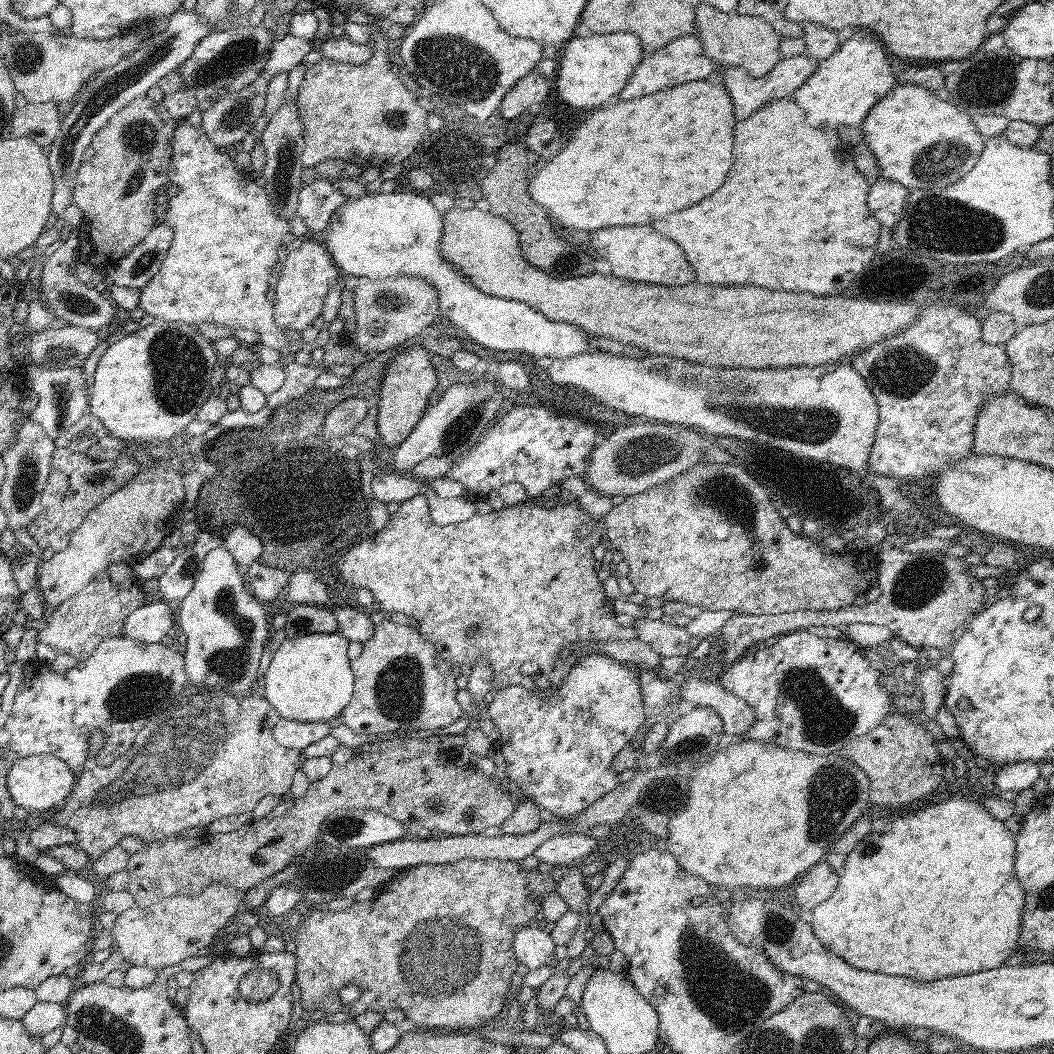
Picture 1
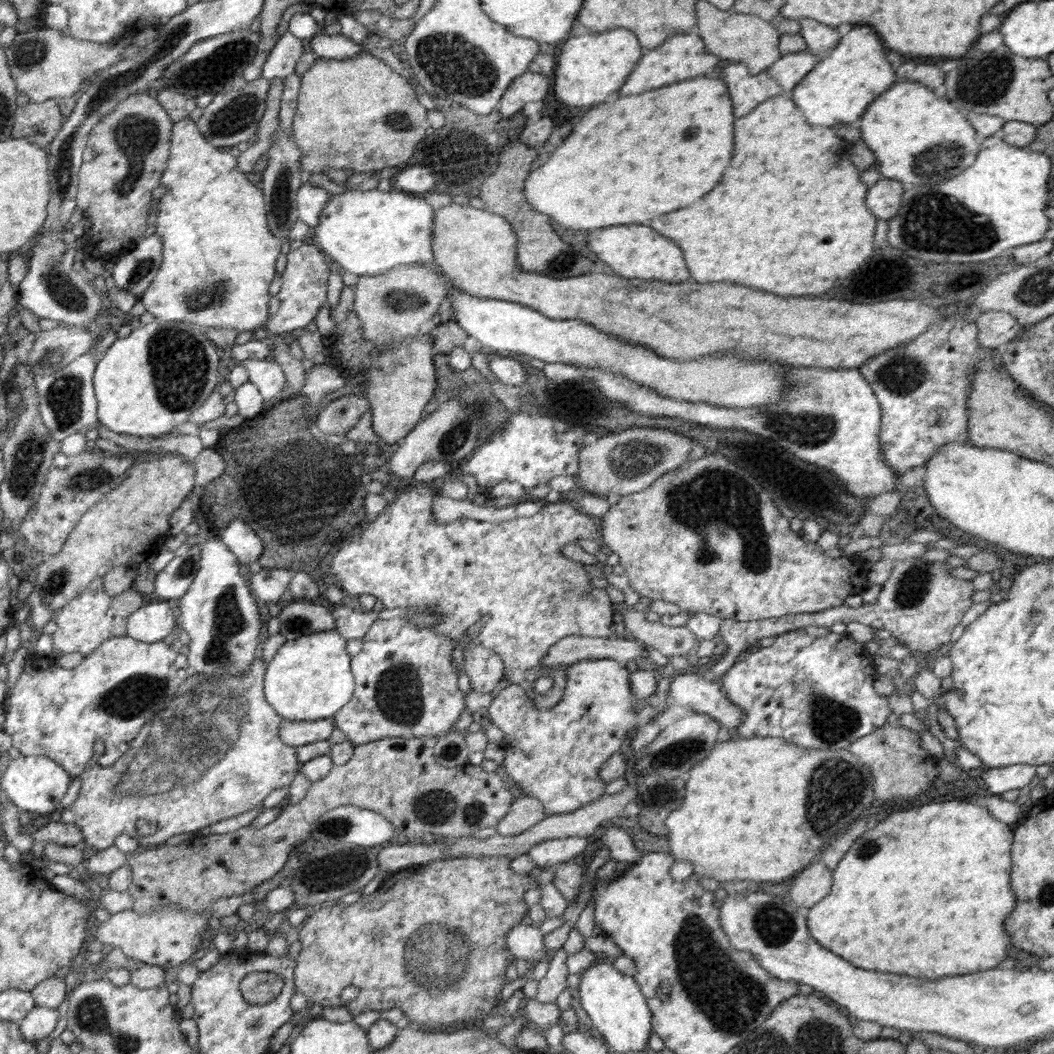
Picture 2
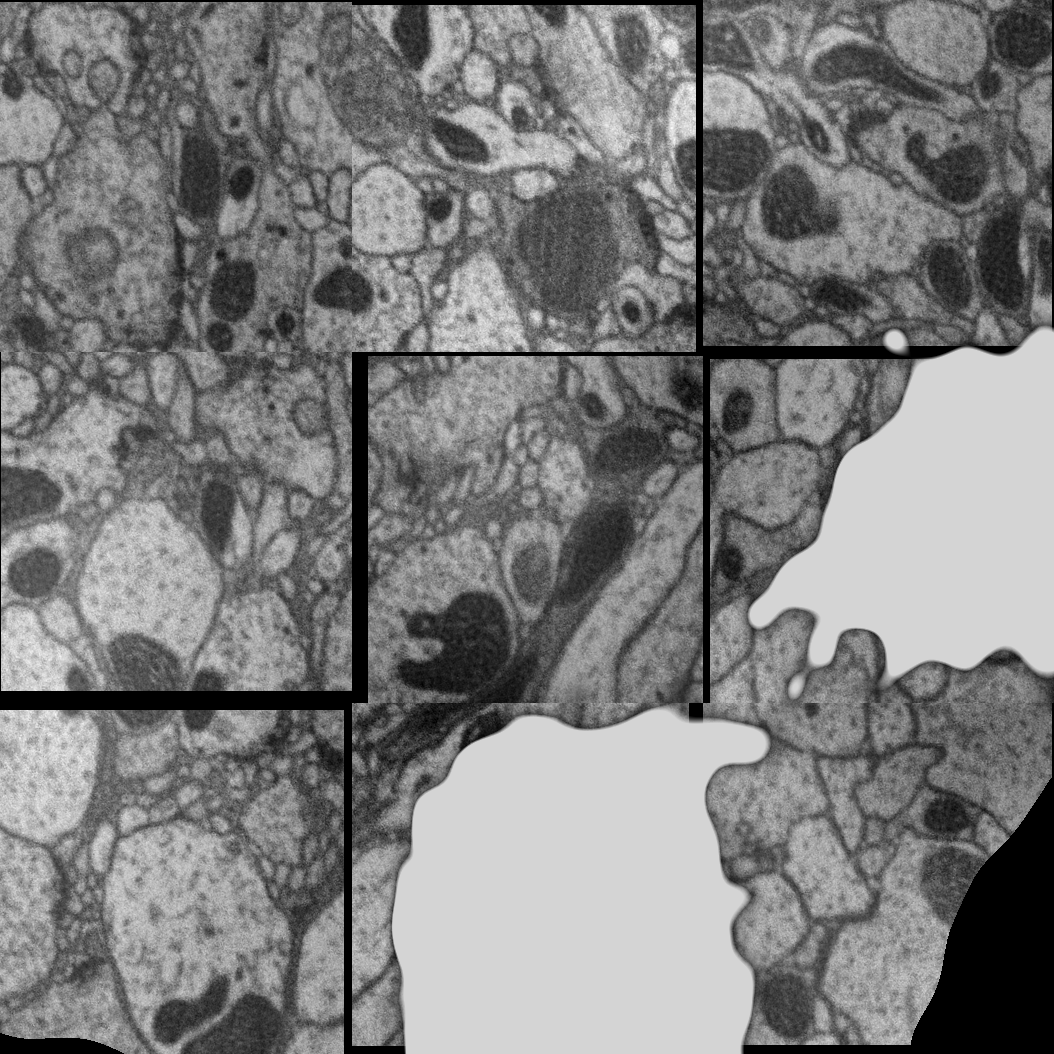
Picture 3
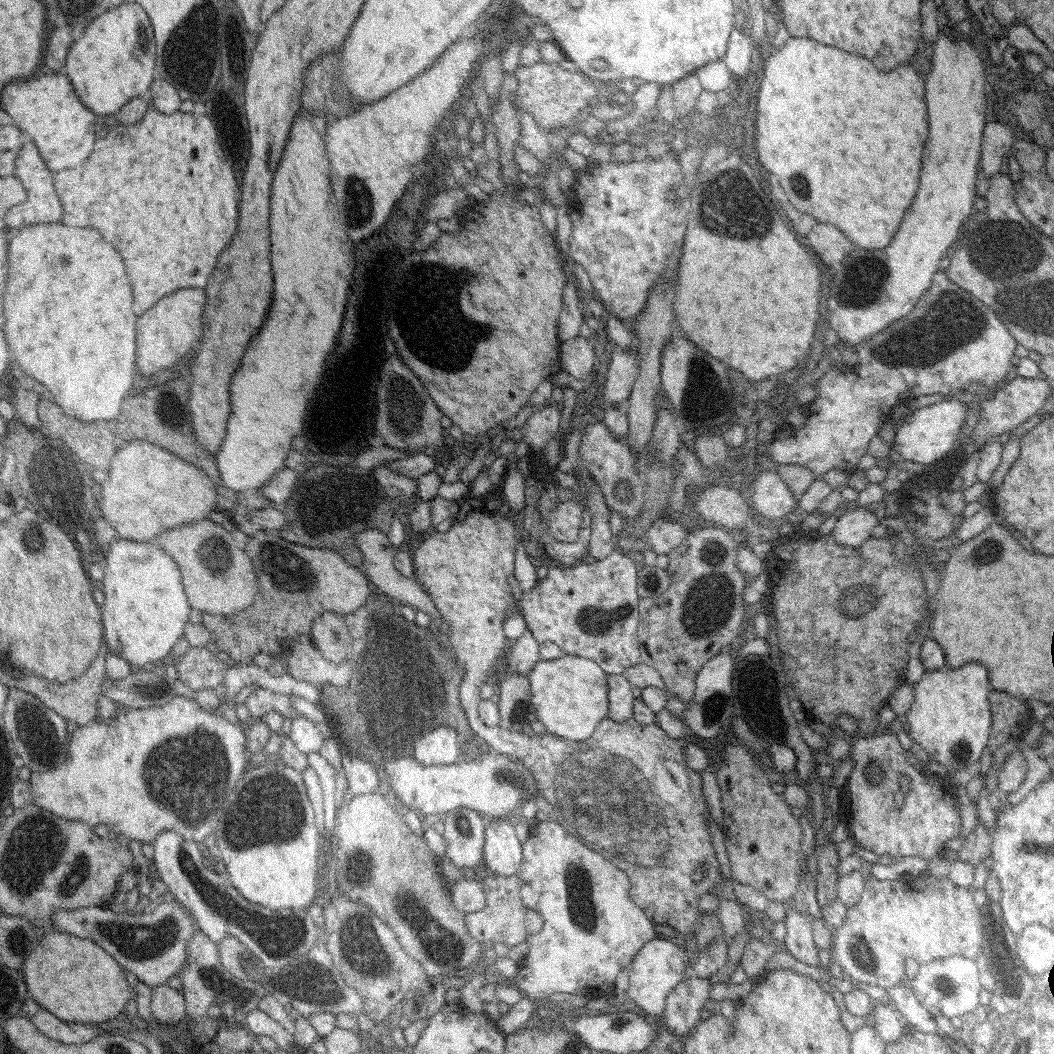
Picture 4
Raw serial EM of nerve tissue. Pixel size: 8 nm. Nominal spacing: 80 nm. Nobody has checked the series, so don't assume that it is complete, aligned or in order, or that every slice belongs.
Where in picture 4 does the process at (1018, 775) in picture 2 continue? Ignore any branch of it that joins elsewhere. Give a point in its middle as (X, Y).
(740, 50)

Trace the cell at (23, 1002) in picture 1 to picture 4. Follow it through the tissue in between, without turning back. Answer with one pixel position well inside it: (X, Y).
(867, 1048)

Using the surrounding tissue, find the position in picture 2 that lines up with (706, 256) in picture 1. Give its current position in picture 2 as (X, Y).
(706, 256)

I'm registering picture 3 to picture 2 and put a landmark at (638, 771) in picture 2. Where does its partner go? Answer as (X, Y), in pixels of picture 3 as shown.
(213, 485)

